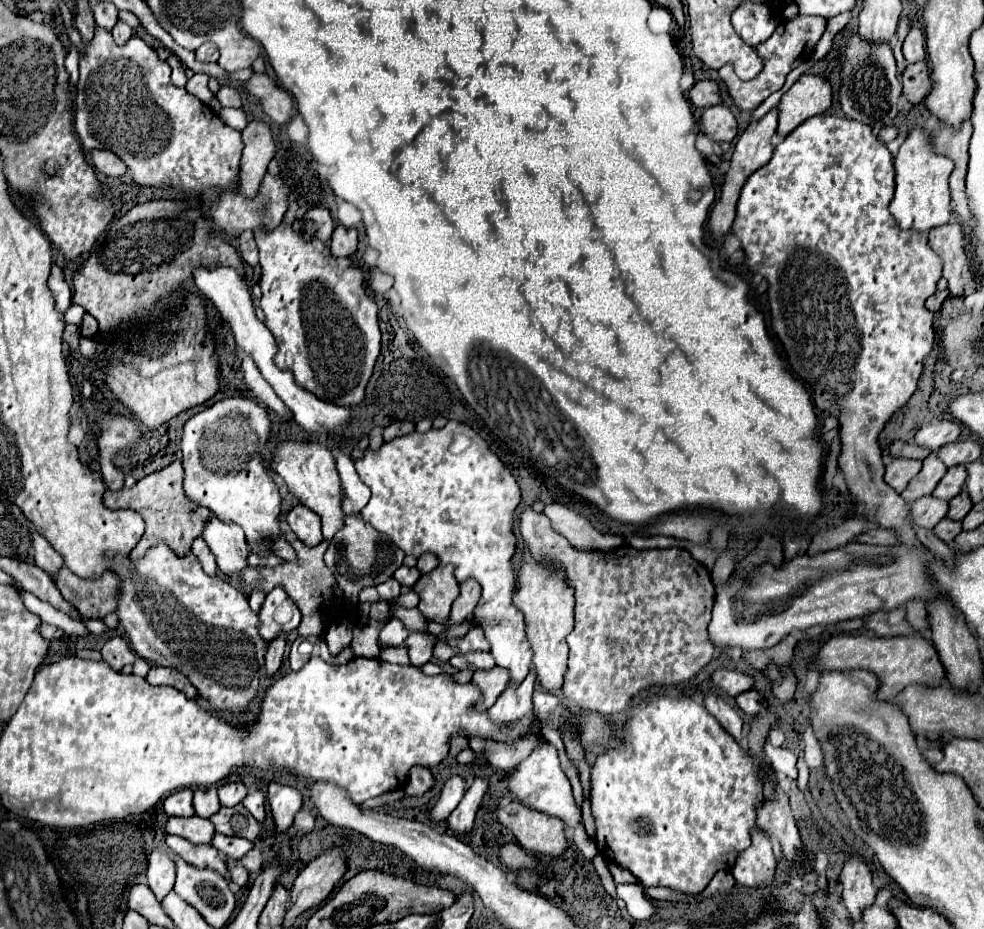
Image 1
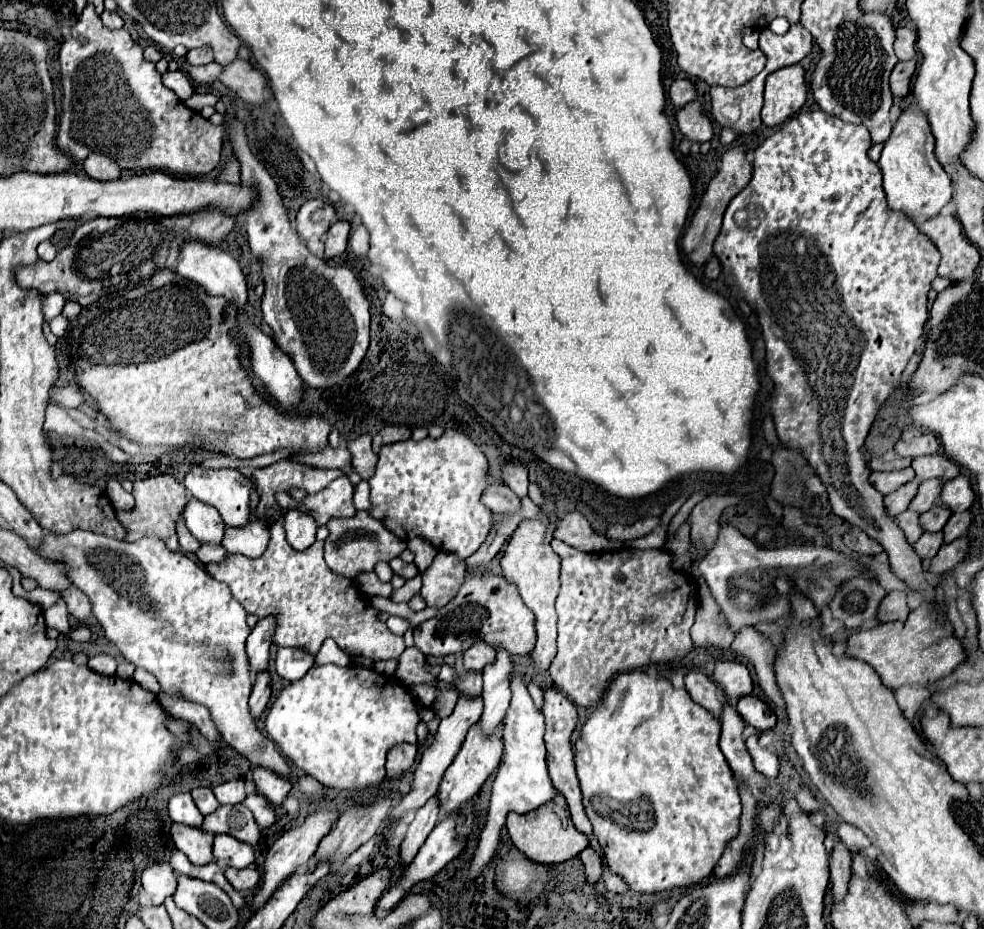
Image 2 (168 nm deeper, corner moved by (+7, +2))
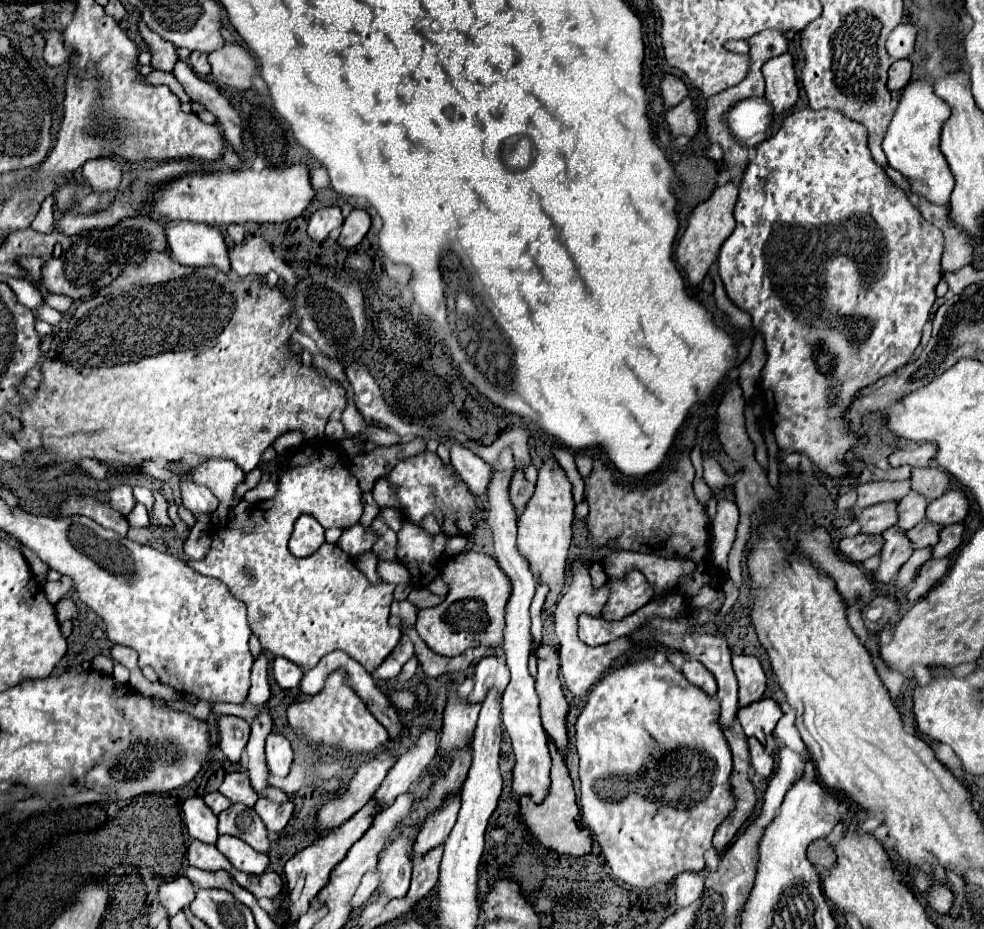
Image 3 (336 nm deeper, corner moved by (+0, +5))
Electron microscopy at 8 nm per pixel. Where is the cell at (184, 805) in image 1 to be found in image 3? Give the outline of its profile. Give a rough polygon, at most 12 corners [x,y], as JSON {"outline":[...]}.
{"outline":[[194,796],[182,804],[188,834],[214,844],[216,814]]}

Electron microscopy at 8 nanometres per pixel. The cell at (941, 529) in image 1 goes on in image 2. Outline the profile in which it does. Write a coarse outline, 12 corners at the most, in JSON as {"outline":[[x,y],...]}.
{"outline":[[923,533],[913,545],[925,561],[937,555],[943,533]]}

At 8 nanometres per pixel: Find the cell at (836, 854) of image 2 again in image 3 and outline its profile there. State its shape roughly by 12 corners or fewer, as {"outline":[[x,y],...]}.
{"outline":[[828,840],[814,842],[808,858],[814,866],[832,870],[836,850]]}

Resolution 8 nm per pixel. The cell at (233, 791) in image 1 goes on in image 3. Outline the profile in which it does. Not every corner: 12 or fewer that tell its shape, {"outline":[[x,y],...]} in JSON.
{"outline":[[232,772],[220,792],[232,802],[254,806],[258,800],[246,772]]}

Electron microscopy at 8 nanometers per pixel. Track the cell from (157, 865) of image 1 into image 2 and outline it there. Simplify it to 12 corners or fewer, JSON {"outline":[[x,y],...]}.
{"outline":[[155,863],[141,875],[153,905],[177,891],[177,875],[169,863]]}

